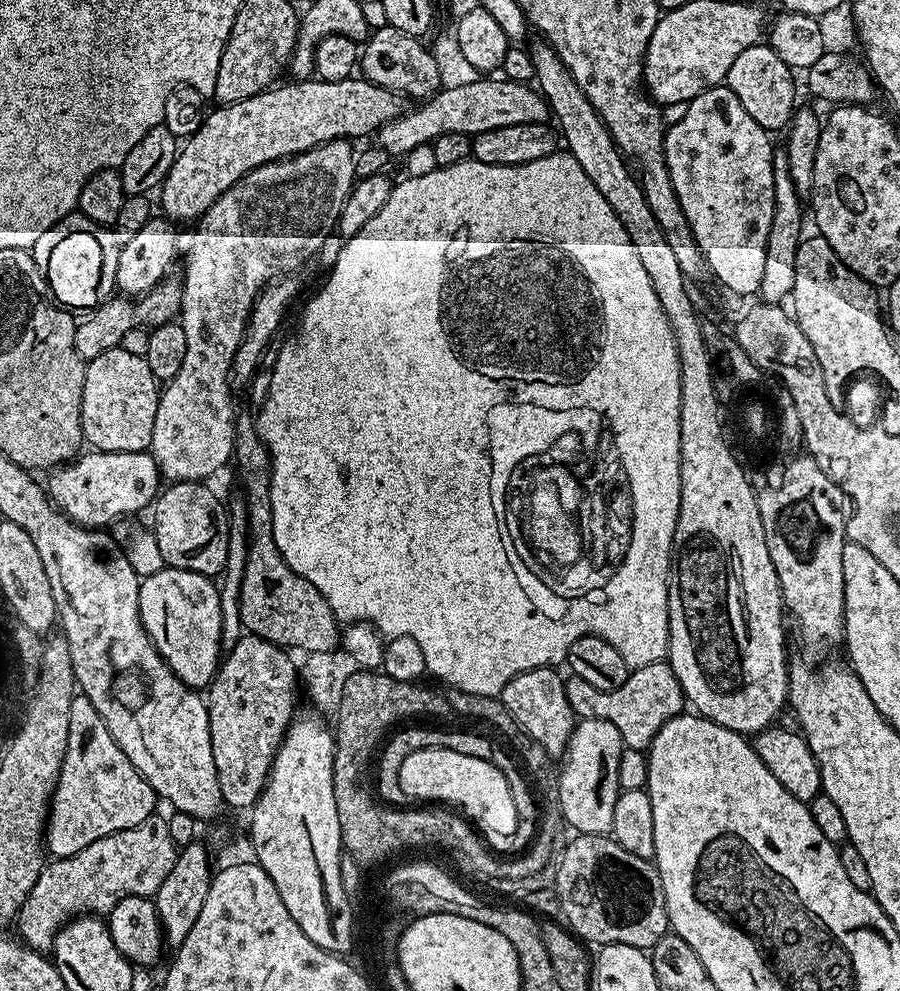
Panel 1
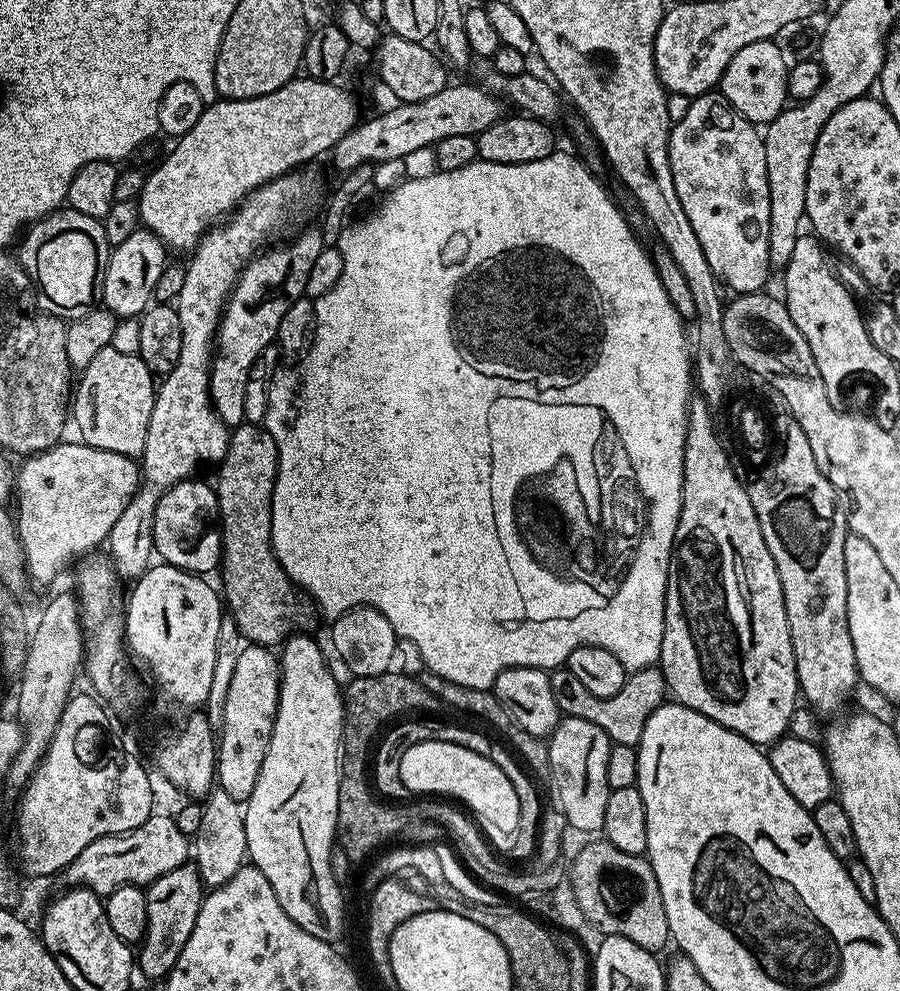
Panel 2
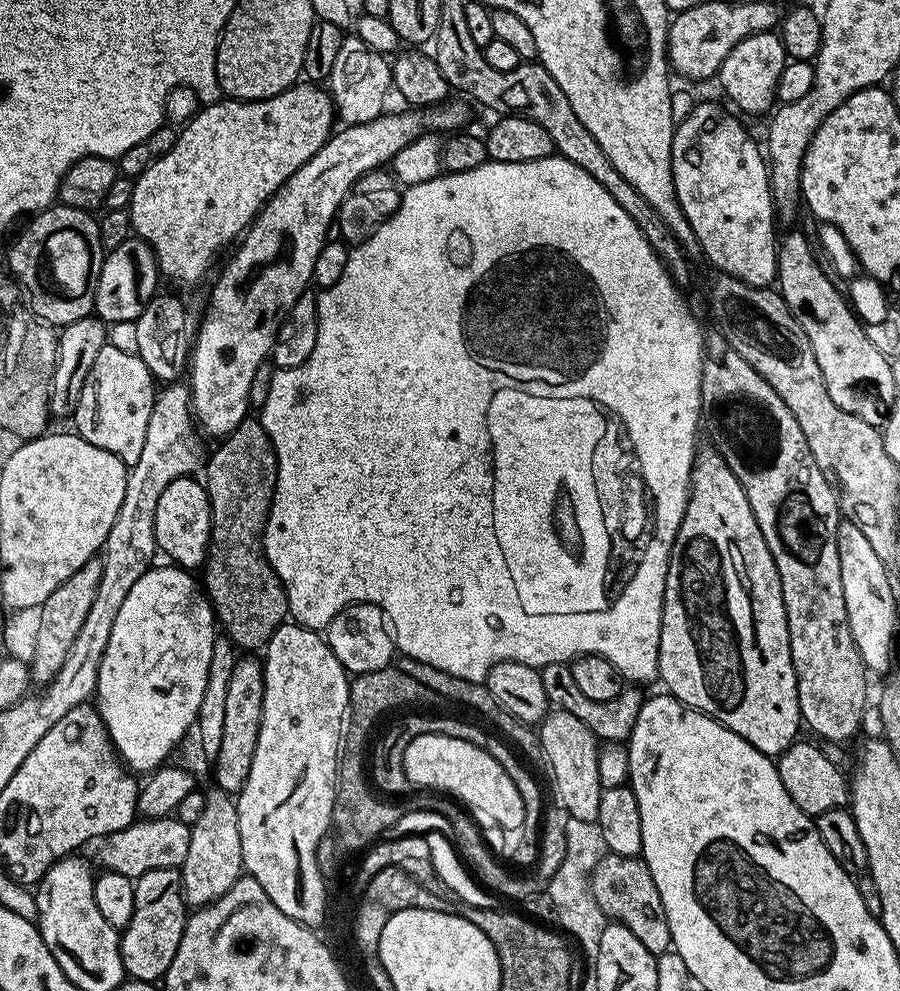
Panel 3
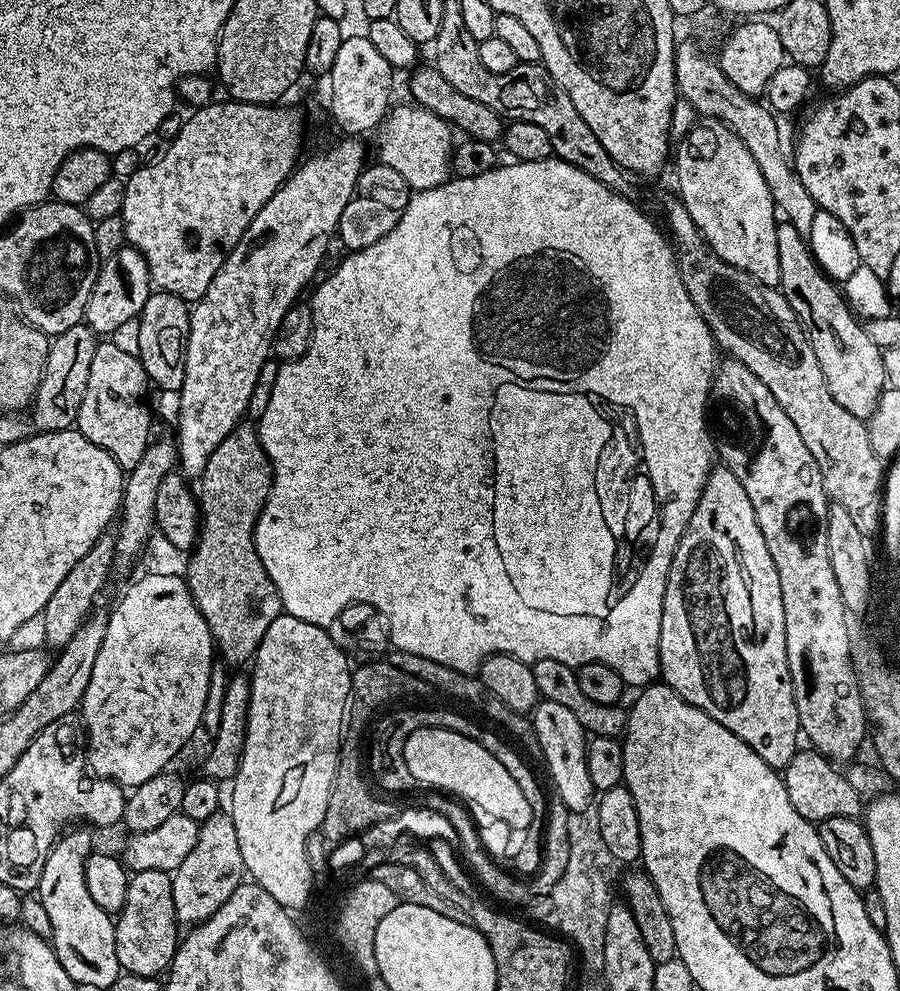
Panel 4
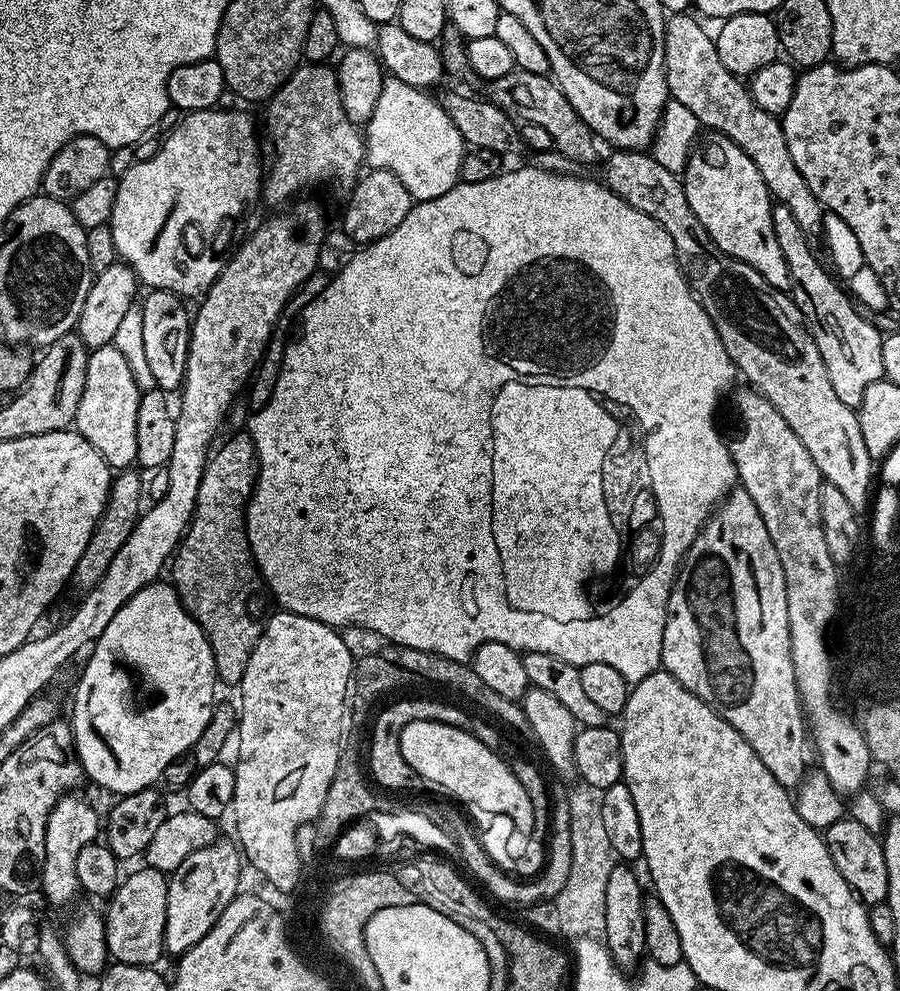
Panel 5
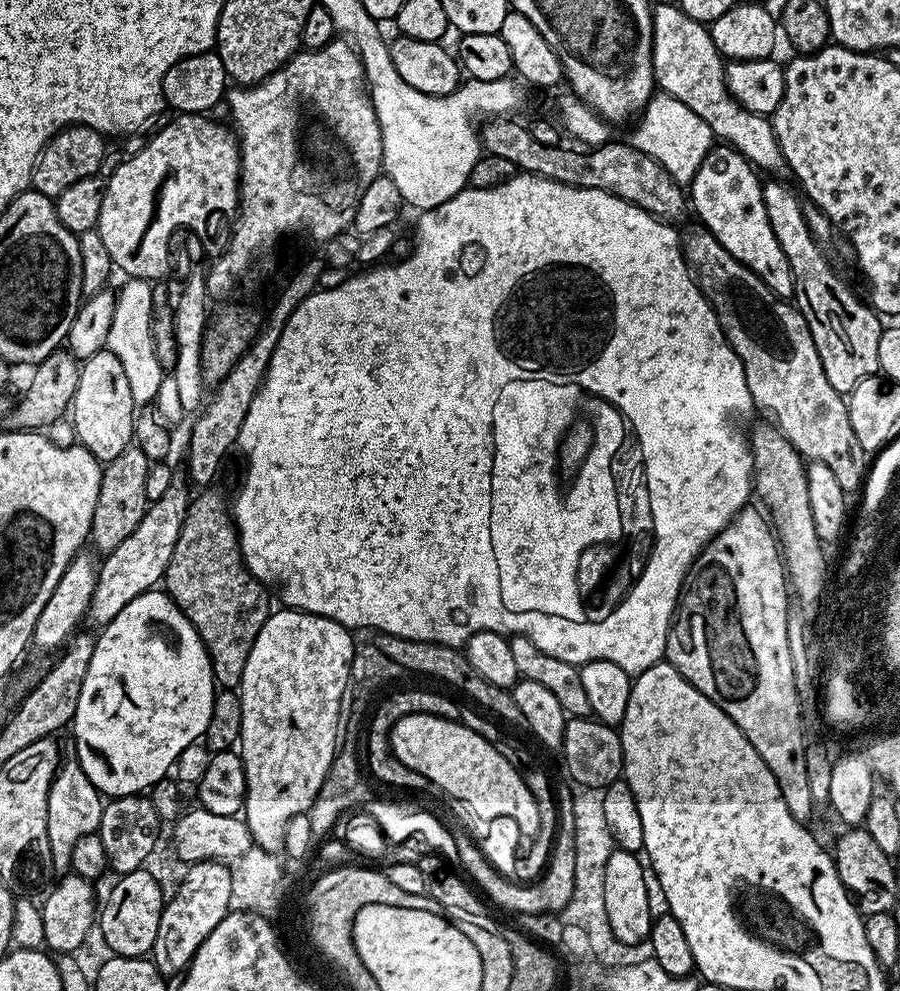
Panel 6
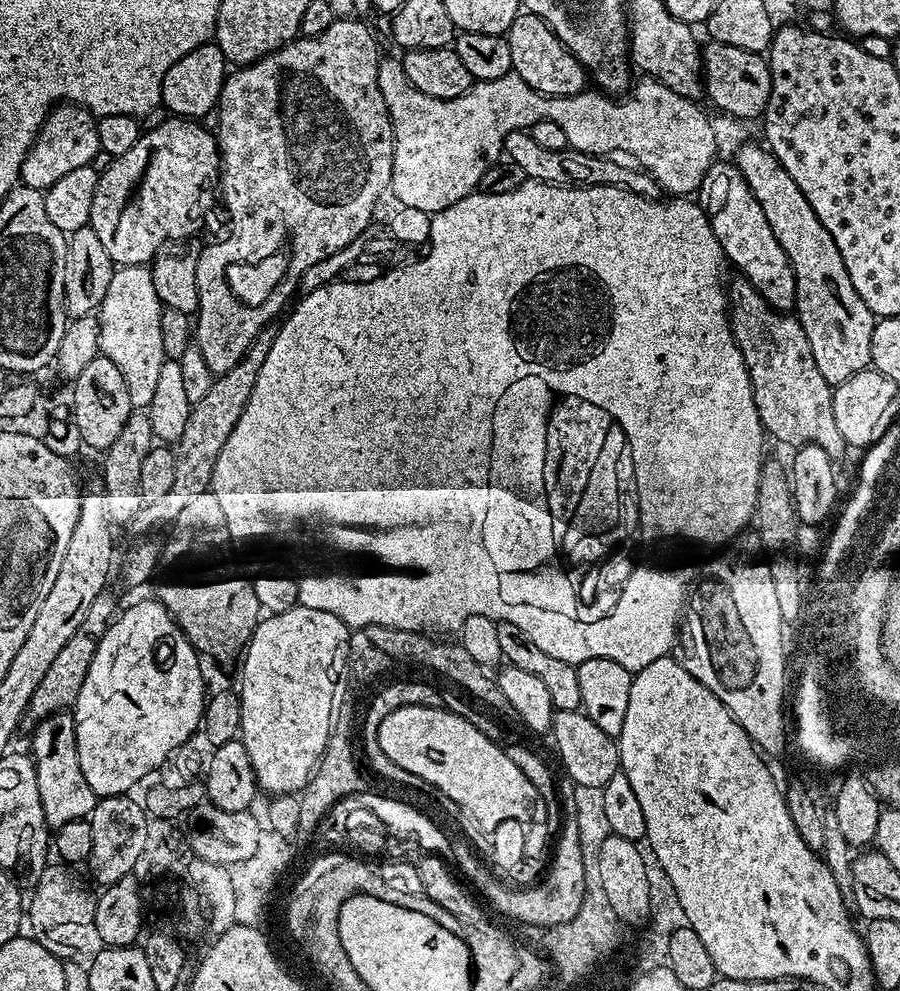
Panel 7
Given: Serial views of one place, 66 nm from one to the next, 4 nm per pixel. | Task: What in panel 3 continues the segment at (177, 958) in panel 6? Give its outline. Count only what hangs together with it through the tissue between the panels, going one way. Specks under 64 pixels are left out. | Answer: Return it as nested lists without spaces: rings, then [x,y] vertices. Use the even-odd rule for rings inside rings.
[[[209,788],[205,791],[201,817],[190,826],[190,850],[186,850],[184,863],[179,867],[184,898],[192,906],[207,906],[222,898],[244,872],[235,799],[220,788]]]

